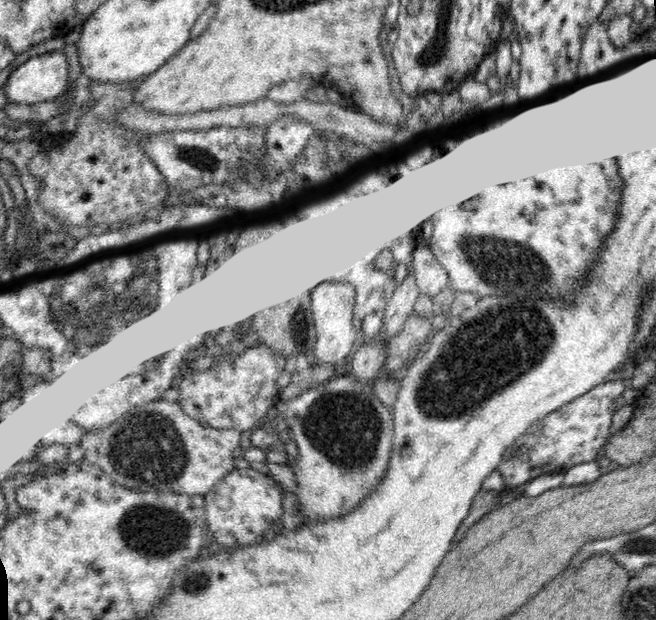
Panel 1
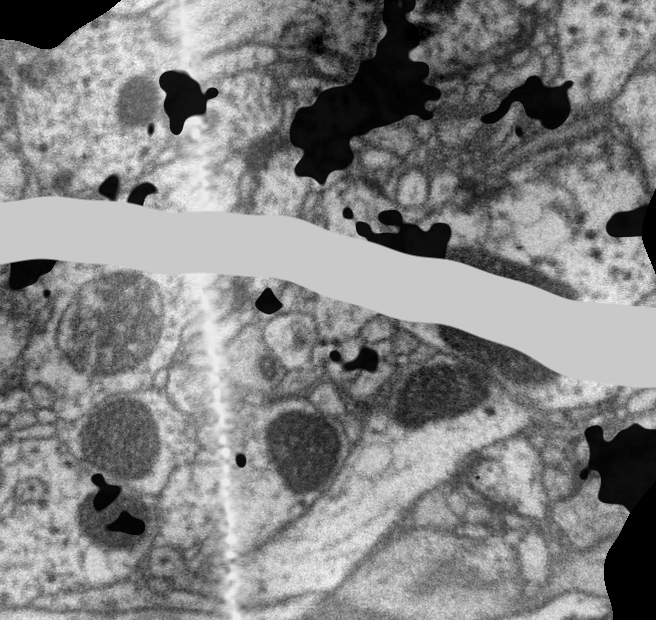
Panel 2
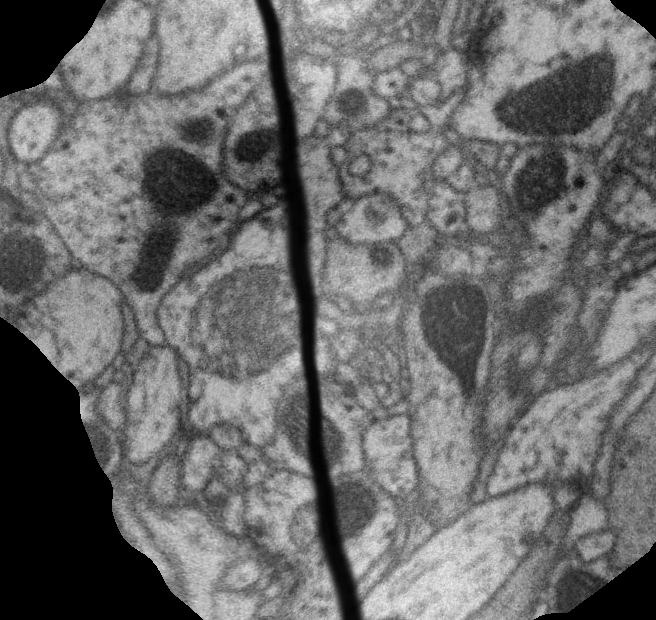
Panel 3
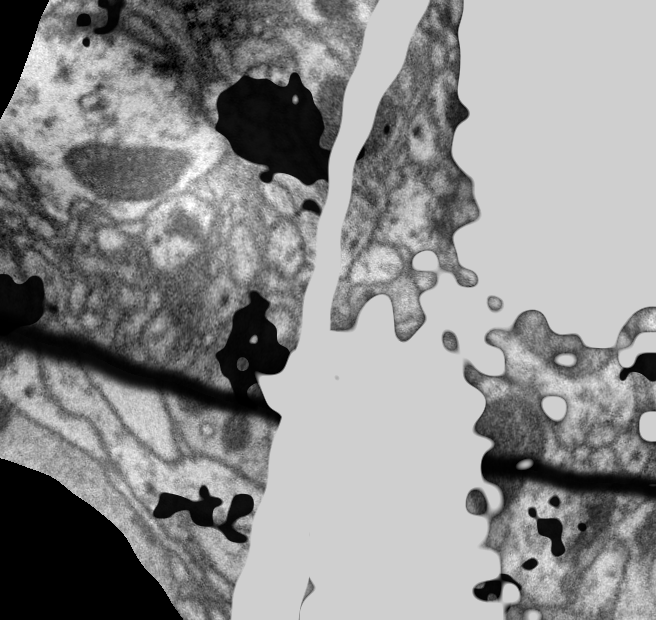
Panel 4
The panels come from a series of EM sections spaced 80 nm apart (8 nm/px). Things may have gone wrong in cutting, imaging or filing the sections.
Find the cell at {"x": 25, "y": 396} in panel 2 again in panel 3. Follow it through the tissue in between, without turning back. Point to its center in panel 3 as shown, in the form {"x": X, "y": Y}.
{"x": 202, "y": 461}

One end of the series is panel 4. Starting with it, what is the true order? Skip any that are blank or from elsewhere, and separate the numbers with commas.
4, 3, 2, 1

